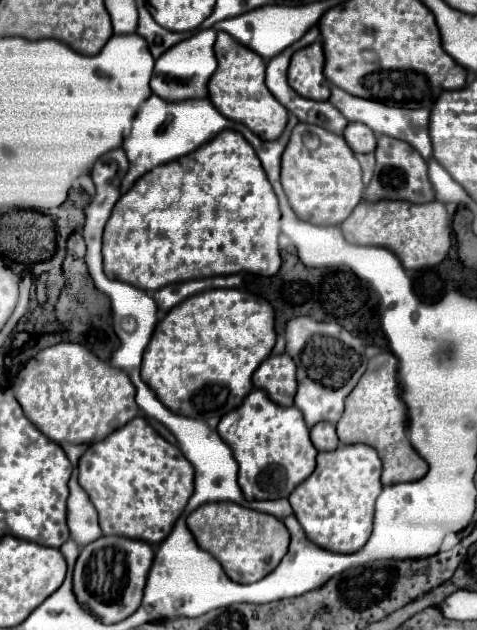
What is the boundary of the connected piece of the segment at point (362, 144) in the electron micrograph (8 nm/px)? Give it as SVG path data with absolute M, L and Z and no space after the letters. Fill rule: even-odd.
M351 122L345 132L343 132L345 142L349 144L349 148L357 154L357 152L373 152L375 150L375 134L371 134L371 130L367 130L367 126L359 126L359 122Z

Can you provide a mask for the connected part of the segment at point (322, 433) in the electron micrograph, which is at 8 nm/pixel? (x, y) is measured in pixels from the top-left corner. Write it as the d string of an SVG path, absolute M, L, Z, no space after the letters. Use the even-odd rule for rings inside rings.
M319 422L311 428L311 440L319 452L329 452L339 446L339 438L335 432L335 424Z

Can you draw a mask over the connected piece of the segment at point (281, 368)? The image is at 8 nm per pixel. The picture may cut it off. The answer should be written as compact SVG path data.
M269 356L253 374L255 388L267 392L267 396L279 406L293 406L297 380L295 362L287 356Z

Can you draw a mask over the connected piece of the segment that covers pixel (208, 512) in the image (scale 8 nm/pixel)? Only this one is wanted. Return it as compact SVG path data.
M211 502L199 506L187 516L187 526L197 544L213 554L221 562L225 574L237 584L253 584L265 578L289 550L289 532L281 520L231 502Z

